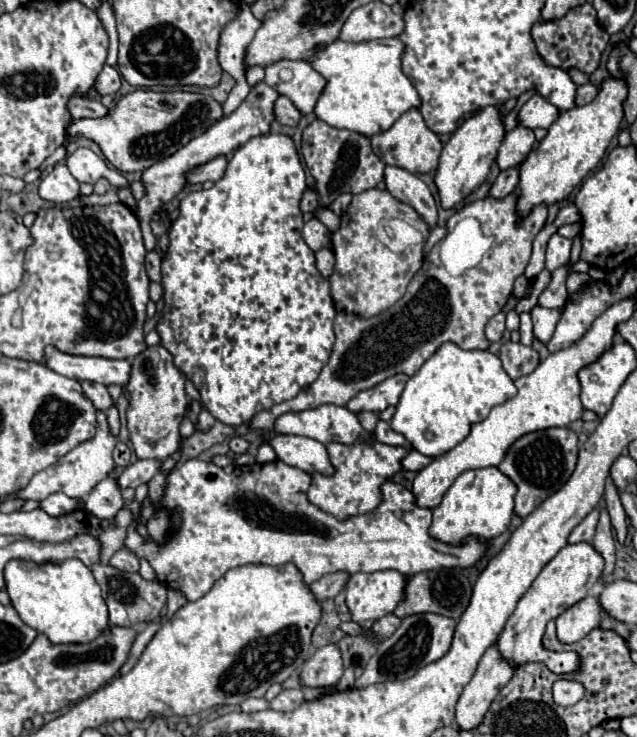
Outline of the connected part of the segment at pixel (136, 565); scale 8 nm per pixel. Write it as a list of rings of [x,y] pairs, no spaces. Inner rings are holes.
[[[122,547],[120,551],[116,551],[110,559],[110,565],[120,569],[120,571],[130,571],[130,573],[136,573],[140,569],[140,559],[126,547]]]

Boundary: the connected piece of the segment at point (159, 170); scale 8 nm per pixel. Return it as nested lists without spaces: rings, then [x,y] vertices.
[[[258,83],[256,87],[252,87],[250,95],[242,101],[242,105],[228,117],[222,117],[216,125],[212,125],[206,133],[202,133],[200,137],[194,137],[188,145],[184,145],[182,149],[178,149],[172,157],[168,157],[168,161],[158,161],[156,165],[152,165],[152,169],[146,169],[142,173],[142,183],[146,185],[146,197],[142,197],[138,201],[138,217],[140,217],[140,225],[142,225],[142,235],[144,235],[144,245],[148,251],[152,251],[156,247],[156,237],[148,225],[152,213],[168,203],[176,193],[180,193],[180,189],[184,187],[184,175],[202,163],[208,163],[210,159],[218,157],[218,155],[230,155],[234,149],[238,149],[240,145],[244,145],[250,137],[256,135],[264,135],[270,131],[270,125],[274,123],[276,115],[274,115],[274,103],[280,97],[280,93],[276,93],[276,89]]]

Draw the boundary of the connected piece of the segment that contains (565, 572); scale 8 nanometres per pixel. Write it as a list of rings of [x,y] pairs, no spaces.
[[[590,543],[566,545],[564,549],[560,549],[560,553],[548,565],[544,565],[540,575],[530,585],[530,589],[518,601],[516,611],[508,617],[502,633],[498,635],[496,647],[502,659],[508,661],[510,667],[536,661],[536,663],[544,663],[556,675],[574,673],[582,663],[580,655],[574,651],[550,651],[542,645],[542,637],[546,633],[548,621],[556,619],[560,613],[564,613],[568,607],[572,607],[574,603],[578,603],[588,595],[588,591],[600,579],[602,569],[604,569],[604,559],[592,549]]]

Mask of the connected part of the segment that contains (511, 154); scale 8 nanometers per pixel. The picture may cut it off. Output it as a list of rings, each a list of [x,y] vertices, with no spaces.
[[[522,125],[514,127],[502,141],[500,149],[498,149],[498,157],[496,157],[496,163],[500,167],[500,171],[506,171],[506,169],[512,169],[516,165],[520,165],[526,155],[532,151],[532,145],[534,145],[534,133],[532,129],[526,129]]]

